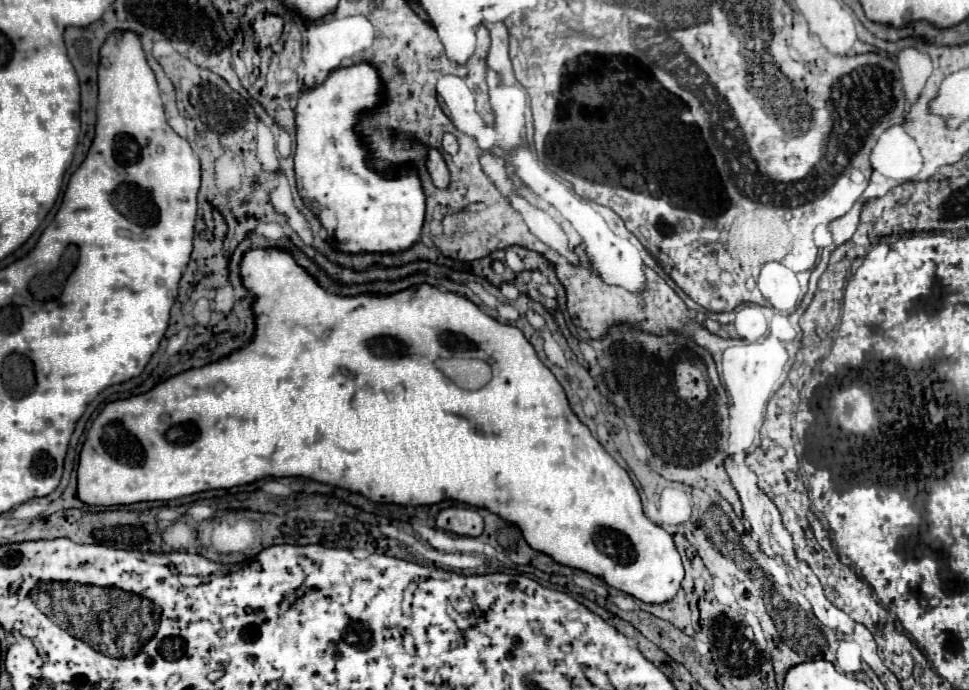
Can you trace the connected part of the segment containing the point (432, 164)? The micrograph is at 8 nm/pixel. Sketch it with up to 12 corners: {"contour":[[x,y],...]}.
{"contour":[[428,152],[428,172],[438,188],[448,186],[442,154]]}

